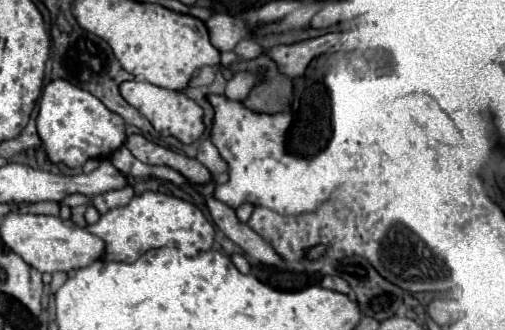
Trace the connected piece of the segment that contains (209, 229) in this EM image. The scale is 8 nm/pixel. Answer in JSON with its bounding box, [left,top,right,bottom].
[87,191,215,263]

